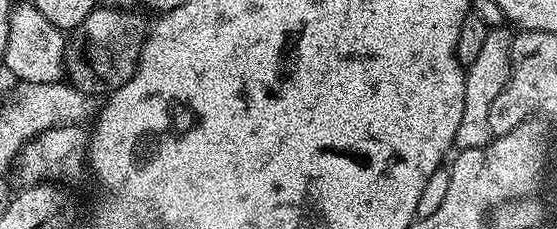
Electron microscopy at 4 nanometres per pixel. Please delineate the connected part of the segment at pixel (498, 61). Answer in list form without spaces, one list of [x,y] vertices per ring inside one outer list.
[[[507,26],[490,29],[486,41],[483,42],[482,52],[479,53],[478,58],[475,58],[475,62],[467,66],[463,119],[459,122],[456,131],[455,146],[459,150],[477,149],[479,146],[487,145],[494,136],[491,122],[488,121],[488,111],[491,110],[491,104],[506,88],[506,84],[510,80],[514,35],[514,31]]]

